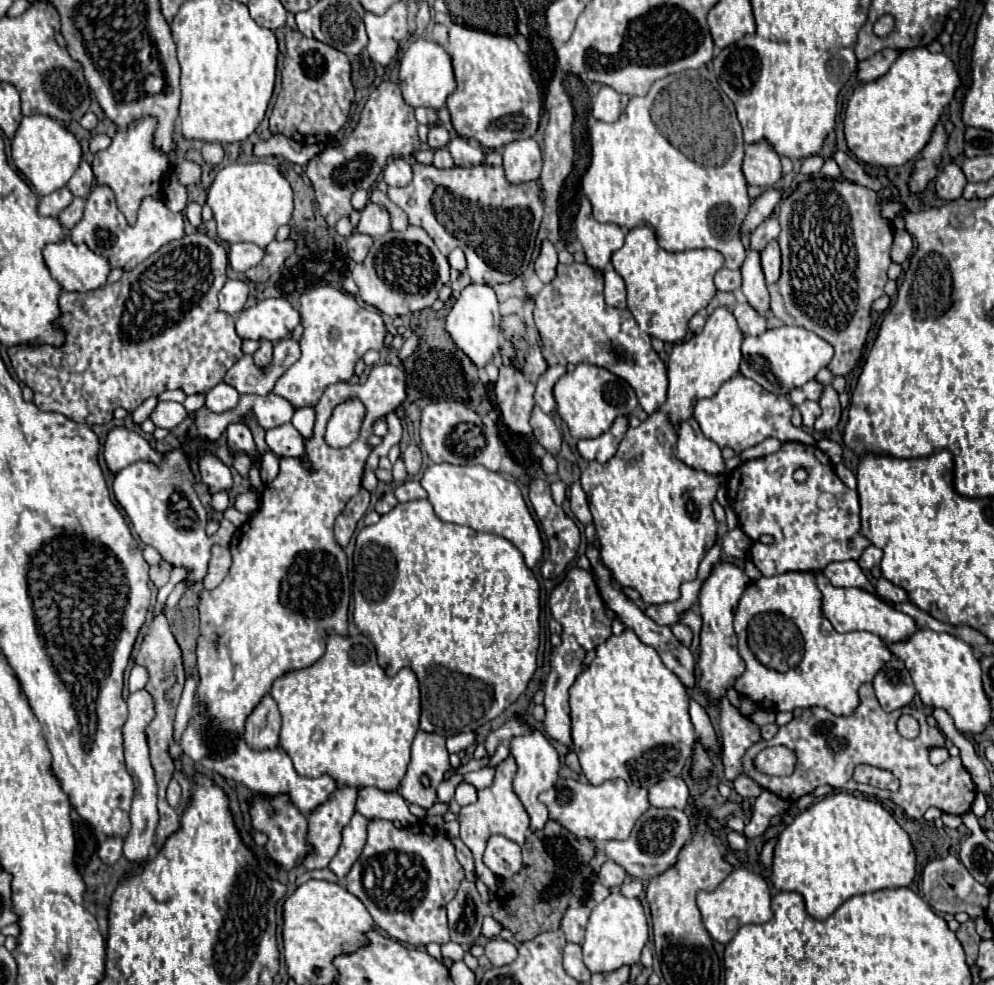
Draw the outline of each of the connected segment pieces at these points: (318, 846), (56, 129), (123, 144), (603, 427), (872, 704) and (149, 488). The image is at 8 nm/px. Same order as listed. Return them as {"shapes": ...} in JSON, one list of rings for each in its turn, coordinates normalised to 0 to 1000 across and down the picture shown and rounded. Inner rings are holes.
{"shapes":[[[[340,798],[326,816],[318,818],[312,828],[312,845],[310,853],[316,857],[316,867],[306,873],[308,883],[316,881],[328,881],[334,869],[338,867],[342,853],[344,853],[344,841],[352,835],[352,830],[358,824],[358,808],[362,800],[354,798]]],[[[42,116],[22,120],[12,142],[12,164],[38,197],[44,199],[48,195],[54,195],[56,191],[64,191],[72,177],[76,175],[80,160],[82,160],[80,144],[62,126]]],[[[145,120],[139,122],[135,128],[131,128],[125,134],[119,134],[113,140],[113,146],[99,154],[93,164],[95,179],[99,187],[109,187],[119,203],[121,215],[127,219],[129,227],[137,225],[137,215],[141,211],[141,205],[145,199],[157,199],[161,201],[163,195],[163,181],[165,175],[171,169],[171,158],[165,154],[159,154],[153,148],[153,136],[157,132],[157,122],[155,120]]],[[[581,370],[577,378],[567,380],[557,392],[557,404],[561,422],[571,430],[573,441],[579,447],[602,445],[604,441],[612,439],[622,422],[634,422],[642,412],[640,400],[630,386],[596,370]]],[[[867,694],[863,705],[865,705],[865,717],[859,721],[857,727],[839,727],[831,719],[811,719],[797,733],[793,733],[791,737],[785,737],[783,745],[777,751],[761,753],[748,768],[748,786],[759,790],[767,800],[779,804],[781,808],[789,810],[791,814],[801,814],[805,808],[815,806],[819,800],[835,796],[841,802],[867,804],[867,806],[879,806],[883,810],[893,810],[899,816],[903,816],[920,832],[926,832],[936,818],[942,818],[954,826],[974,824],[980,814],[980,808],[982,808],[982,798],[980,798],[974,782],[968,778],[966,770],[954,770],[946,778],[938,778],[934,772],[934,759],[948,757],[950,745],[944,739],[936,739],[932,735],[932,727],[928,723],[924,723],[922,719],[920,719],[920,723],[913,723],[913,719],[889,723],[879,707],[877,694]],[[907,725],[920,725],[920,729],[926,733],[924,749],[911,751],[903,745],[901,731]],[[783,755],[799,761],[799,765],[803,770],[803,776],[801,776],[801,782],[797,788],[791,788],[791,790],[773,788],[773,786],[767,786],[759,778],[759,770],[765,761],[769,761],[773,757],[783,757]],[[865,776],[873,776],[873,778],[881,778],[881,780],[897,784],[905,792],[905,802],[889,804],[889,802],[859,794],[859,790],[857,790],[859,780]]],[[[181,455],[167,459],[167,467],[161,473],[155,473],[151,469],[135,469],[115,483],[115,504],[129,522],[137,542],[145,552],[157,556],[165,571],[189,581],[185,587],[189,597],[205,589],[209,581],[211,556],[217,552],[217,548],[219,552],[229,554],[237,538],[233,530],[225,528],[217,544],[207,544],[205,538],[209,530],[209,520],[199,508],[193,489],[195,481],[191,479],[189,465],[181,459]]]]}

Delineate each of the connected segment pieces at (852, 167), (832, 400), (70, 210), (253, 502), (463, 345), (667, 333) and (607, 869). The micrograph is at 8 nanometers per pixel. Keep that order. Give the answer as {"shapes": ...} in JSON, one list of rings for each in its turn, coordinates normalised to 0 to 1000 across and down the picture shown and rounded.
{"shapes":[[[[843,152],[843,154],[839,156],[839,162],[841,162],[843,169],[845,169],[847,181],[851,181],[851,183],[855,183],[855,185],[859,185],[859,187],[867,187],[867,189],[877,191],[877,193],[885,193],[885,191],[887,191],[885,185],[883,185],[881,181],[875,181],[875,179],[869,175],[869,169],[867,169],[863,162],[859,162],[855,156]]],[[[835,390],[829,394],[829,400],[823,410],[827,414],[827,420],[819,428],[819,437],[823,439],[839,437],[845,428],[845,408],[843,408],[843,398]]],[[[74,201],[74,205],[58,219],[58,223],[60,223],[60,227],[62,227],[62,231],[68,236],[68,234],[72,234],[78,225],[80,225],[80,221],[82,221],[82,215],[85,215],[85,201]]],[[[247,499],[247,502],[239,502],[235,508],[235,516],[241,518],[243,522],[254,522],[262,516],[262,504],[256,499]]],[[[471,288],[449,323],[449,335],[461,353],[481,372],[487,374],[503,353],[503,317],[499,296],[491,288]]],[[[642,229],[630,238],[630,246],[616,260],[618,274],[628,282],[632,292],[632,315],[650,339],[666,347],[684,347],[692,339],[692,325],[720,298],[718,278],[726,272],[728,262],[720,254],[670,256],[662,250],[654,231]]],[[[610,873],[602,885],[602,895],[608,897],[610,902],[618,902],[624,899],[630,893],[630,883],[626,879],[622,879],[616,873]]]]}

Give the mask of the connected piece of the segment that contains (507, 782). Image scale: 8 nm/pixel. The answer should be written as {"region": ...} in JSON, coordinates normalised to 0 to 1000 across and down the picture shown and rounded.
{"region":[[[513,765],[507,774],[503,774],[499,778],[499,788],[497,788],[495,798],[487,800],[487,802],[481,802],[479,816],[467,818],[463,822],[463,826],[461,826],[461,832],[463,832],[463,851],[475,863],[475,867],[477,867],[479,888],[493,902],[493,906],[495,907],[500,905],[500,891],[485,873],[487,861],[489,861],[489,855],[491,855],[491,849],[505,847],[511,853],[515,853],[515,855],[519,855],[519,857],[525,859],[527,853],[529,853],[531,837],[533,837],[531,826],[529,826],[525,814],[521,812],[521,808],[515,802],[515,790],[517,790],[517,786],[519,786],[519,772]]]}

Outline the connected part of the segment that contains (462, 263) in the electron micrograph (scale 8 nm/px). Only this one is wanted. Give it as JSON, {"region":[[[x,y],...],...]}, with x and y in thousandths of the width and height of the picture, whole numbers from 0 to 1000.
{"region":[[[457,252],[457,254],[453,256],[451,264],[453,264],[453,270],[455,270],[457,274],[461,274],[461,276],[465,276],[465,274],[469,272],[469,264],[467,264],[467,256],[465,256],[463,252]]]}

